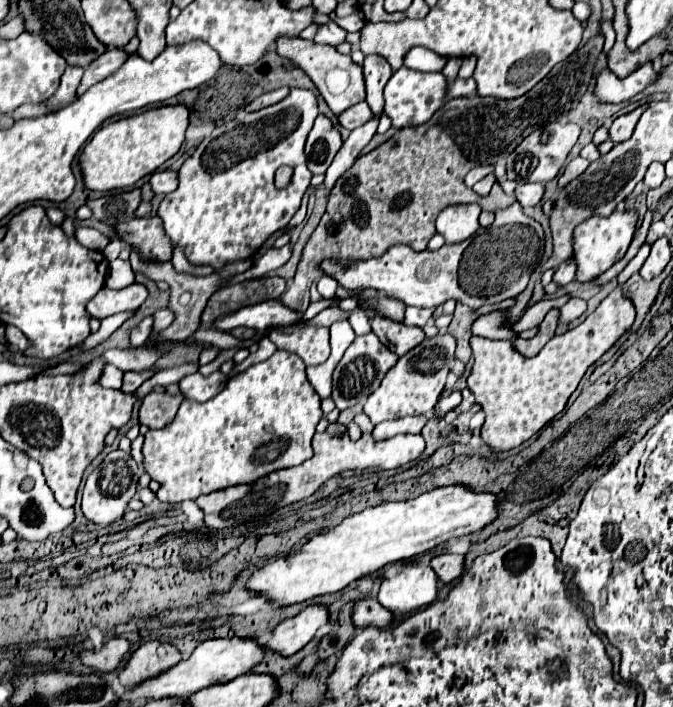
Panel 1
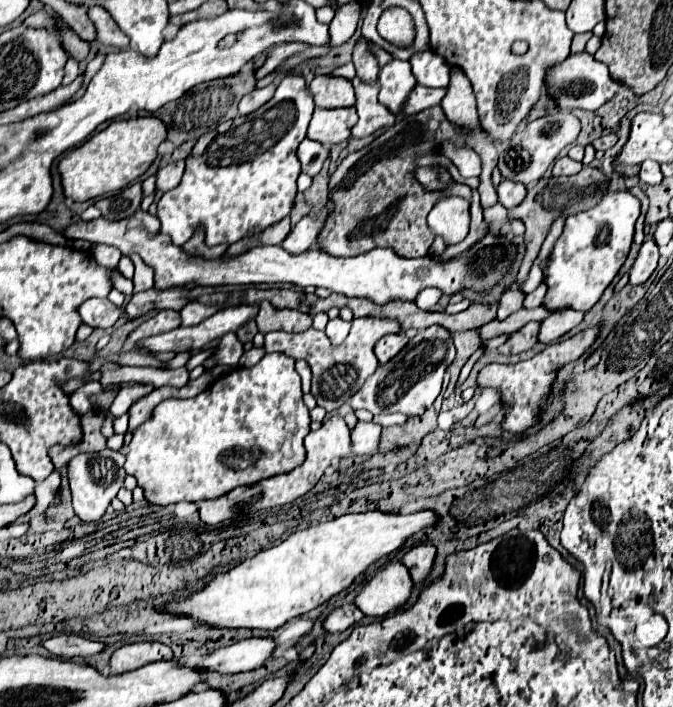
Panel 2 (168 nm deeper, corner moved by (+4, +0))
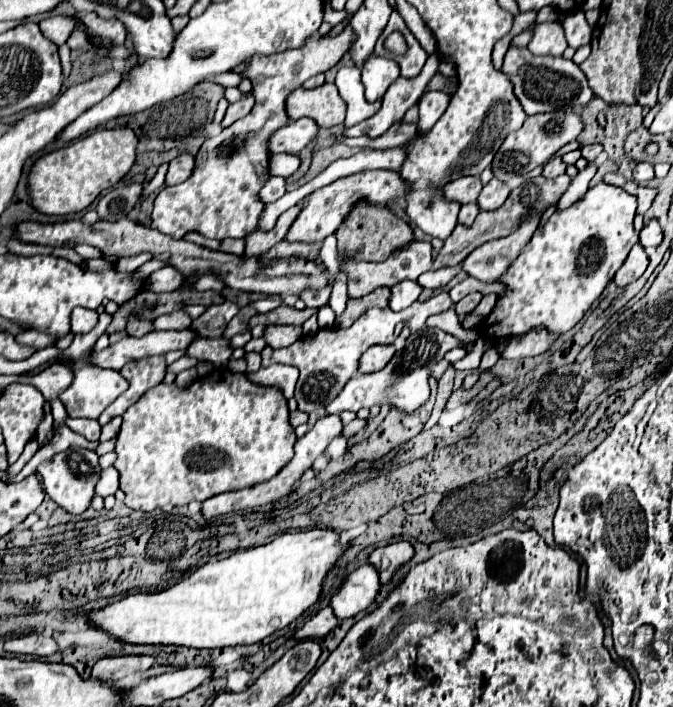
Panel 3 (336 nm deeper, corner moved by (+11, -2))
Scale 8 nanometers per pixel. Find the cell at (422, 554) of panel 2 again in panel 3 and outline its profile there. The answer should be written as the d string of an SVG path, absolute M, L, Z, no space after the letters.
M396 542L374 550L370 554L370 562L380 570L380 580L384 584L390 584L394 572L406 562L410 562L412 556L414 556L414 548L410 542Z

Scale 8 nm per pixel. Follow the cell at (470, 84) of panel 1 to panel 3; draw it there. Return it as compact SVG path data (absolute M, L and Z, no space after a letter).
M430 54L426 64L424 64L424 68L422 68L422 72L416 78L398 78L388 88L388 94L384 96L382 108L372 118L348 128L344 134L346 136L378 138L384 132L388 132L390 126L400 122L404 118L406 110L412 108L420 100L420 94L424 92L424 88L432 80L432 76L438 74L438 66L440 66L438 56Z

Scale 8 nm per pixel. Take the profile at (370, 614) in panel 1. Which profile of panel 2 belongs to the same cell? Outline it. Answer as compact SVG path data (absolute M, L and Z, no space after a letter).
M345 604L341 608L335 608L323 620L323 628L325 632L345 632L349 626L357 624L361 618L363 618L363 612L359 608L355 608L353 604Z

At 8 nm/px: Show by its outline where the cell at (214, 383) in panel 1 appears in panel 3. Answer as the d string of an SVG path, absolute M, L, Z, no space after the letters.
M76 364L74 376L74 382L60 394L70 418L98 418L129 387L122 374L112 368Z

